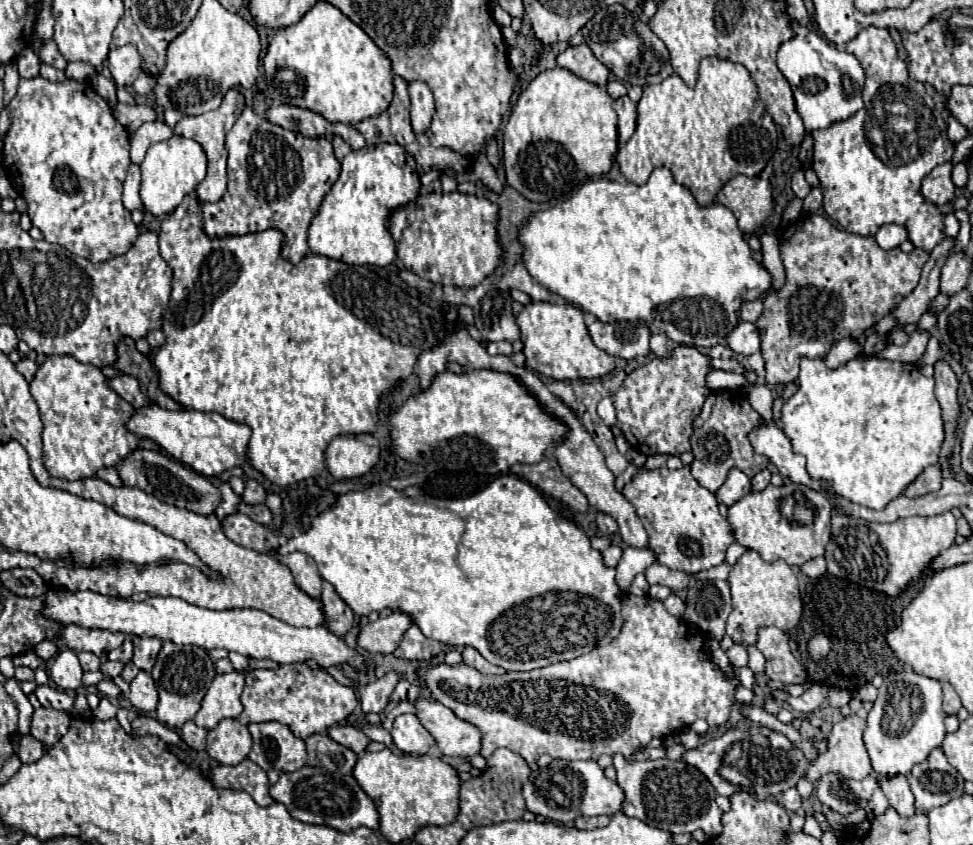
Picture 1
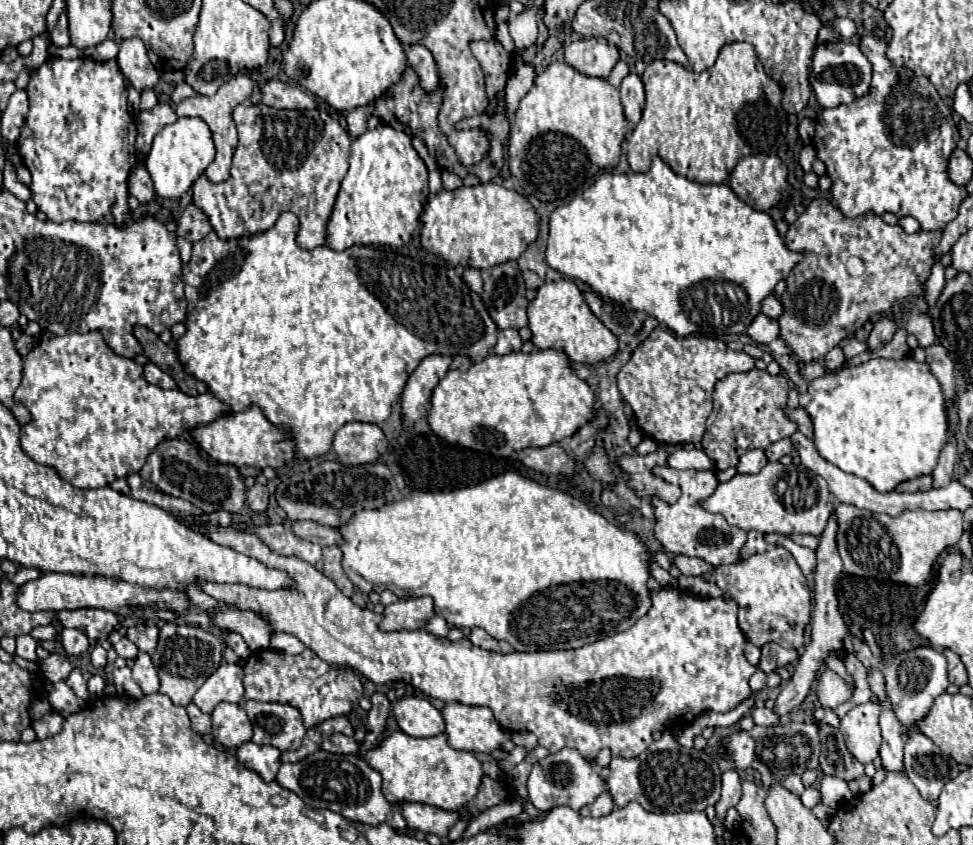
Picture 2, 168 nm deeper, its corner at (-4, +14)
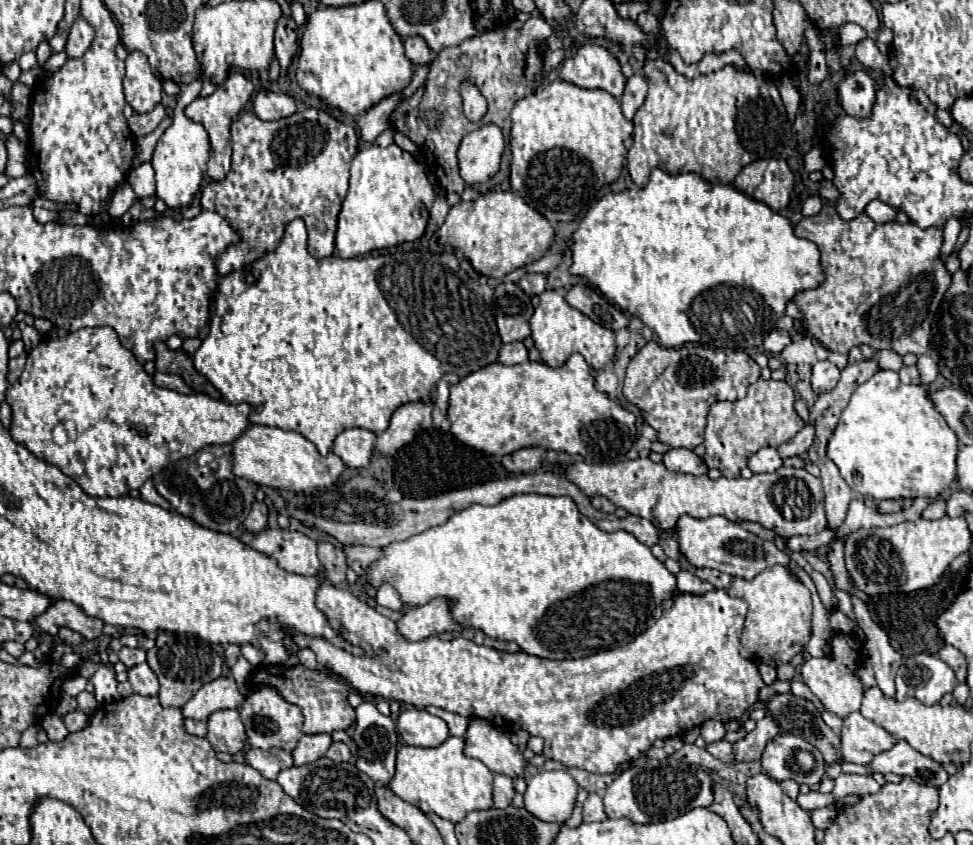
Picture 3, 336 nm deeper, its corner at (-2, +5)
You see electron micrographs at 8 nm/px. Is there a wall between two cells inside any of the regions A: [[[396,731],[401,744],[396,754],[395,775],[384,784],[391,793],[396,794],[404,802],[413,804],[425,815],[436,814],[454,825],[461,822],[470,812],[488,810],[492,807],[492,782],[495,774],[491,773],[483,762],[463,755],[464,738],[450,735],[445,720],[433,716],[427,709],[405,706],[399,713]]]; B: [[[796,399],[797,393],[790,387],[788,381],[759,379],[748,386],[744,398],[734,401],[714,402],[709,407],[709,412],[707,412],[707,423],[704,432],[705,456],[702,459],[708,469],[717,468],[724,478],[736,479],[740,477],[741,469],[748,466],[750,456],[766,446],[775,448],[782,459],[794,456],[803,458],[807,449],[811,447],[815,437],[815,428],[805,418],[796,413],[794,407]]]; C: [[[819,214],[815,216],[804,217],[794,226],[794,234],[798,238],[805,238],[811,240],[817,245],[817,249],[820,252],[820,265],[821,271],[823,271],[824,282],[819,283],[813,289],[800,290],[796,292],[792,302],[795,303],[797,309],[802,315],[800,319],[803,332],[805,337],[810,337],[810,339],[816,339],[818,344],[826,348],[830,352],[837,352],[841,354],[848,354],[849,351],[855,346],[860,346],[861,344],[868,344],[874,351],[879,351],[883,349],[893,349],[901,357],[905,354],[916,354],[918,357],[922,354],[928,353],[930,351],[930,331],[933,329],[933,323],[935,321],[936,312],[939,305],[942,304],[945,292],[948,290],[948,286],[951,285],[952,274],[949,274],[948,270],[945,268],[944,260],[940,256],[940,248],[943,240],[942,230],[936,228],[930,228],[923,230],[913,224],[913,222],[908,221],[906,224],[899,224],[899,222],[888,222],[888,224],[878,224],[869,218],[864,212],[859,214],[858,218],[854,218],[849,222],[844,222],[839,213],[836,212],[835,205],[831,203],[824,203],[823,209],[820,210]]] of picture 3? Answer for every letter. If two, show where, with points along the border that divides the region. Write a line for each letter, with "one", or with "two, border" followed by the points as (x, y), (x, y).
A: two, border (449, 734), (443, 741), (433, 746), (425, 747), (401, 743)
B: two, border (806, 421), (797, 433), (775, 448)
C: one

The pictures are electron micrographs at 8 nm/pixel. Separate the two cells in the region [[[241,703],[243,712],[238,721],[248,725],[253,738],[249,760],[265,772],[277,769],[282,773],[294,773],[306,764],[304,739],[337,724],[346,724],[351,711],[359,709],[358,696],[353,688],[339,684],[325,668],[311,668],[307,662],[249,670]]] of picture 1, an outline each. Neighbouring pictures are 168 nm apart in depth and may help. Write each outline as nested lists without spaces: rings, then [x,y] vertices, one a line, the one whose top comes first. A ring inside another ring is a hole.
[[[306,663],[261,668],[246,673],[241,694],[243,712],[238,721],[242,725],[276,721],[286,725],[299,739],[329,730],[337,724],[346,724],[353,709],[359,709],[354,689],[339,684],[325,668],[311,668]]]
[[[276,721],[250,723],[249,733],[253,738],[249,760],[267,772],[277,769],[282,773],[294,773],[307,762],[306,743]]]

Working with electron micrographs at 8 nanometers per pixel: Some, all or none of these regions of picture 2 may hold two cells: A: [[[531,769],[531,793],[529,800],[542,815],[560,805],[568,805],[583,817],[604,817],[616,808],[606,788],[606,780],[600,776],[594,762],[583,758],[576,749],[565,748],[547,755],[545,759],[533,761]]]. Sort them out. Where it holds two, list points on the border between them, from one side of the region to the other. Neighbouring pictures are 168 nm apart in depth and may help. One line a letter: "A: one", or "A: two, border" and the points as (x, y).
A: two, border (606, 790), (602, 791), (578, 811)

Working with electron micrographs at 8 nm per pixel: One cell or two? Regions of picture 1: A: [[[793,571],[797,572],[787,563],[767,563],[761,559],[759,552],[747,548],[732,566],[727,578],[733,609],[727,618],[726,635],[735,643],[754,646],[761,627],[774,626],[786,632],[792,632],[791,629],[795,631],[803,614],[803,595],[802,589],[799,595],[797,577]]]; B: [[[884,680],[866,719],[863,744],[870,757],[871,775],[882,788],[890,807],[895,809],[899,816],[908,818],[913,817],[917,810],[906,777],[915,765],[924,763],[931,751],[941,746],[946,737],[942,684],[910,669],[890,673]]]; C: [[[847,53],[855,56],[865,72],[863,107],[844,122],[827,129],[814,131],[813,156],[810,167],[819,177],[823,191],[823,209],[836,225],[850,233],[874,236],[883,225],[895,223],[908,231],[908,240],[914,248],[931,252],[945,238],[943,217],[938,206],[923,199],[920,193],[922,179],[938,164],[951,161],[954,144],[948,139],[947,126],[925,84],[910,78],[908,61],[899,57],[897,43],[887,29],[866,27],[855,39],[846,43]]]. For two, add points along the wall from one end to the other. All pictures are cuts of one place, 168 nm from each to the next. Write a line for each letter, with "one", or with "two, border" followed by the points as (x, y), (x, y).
A: one
B: two, border (905, 777), (902, 774), (889, 776), (880, 786)
C: one

